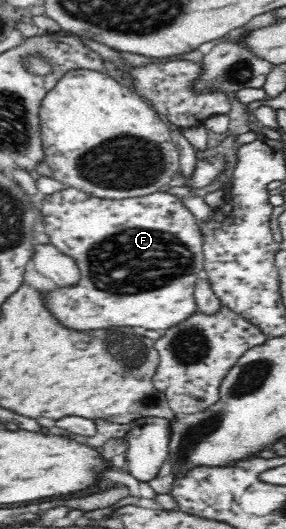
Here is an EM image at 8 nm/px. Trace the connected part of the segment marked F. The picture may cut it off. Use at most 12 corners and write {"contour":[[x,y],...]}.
{"contour":[[165,190],[37,198],[79,281],[41,292],[70,330],[198,311],[200,224]]}

